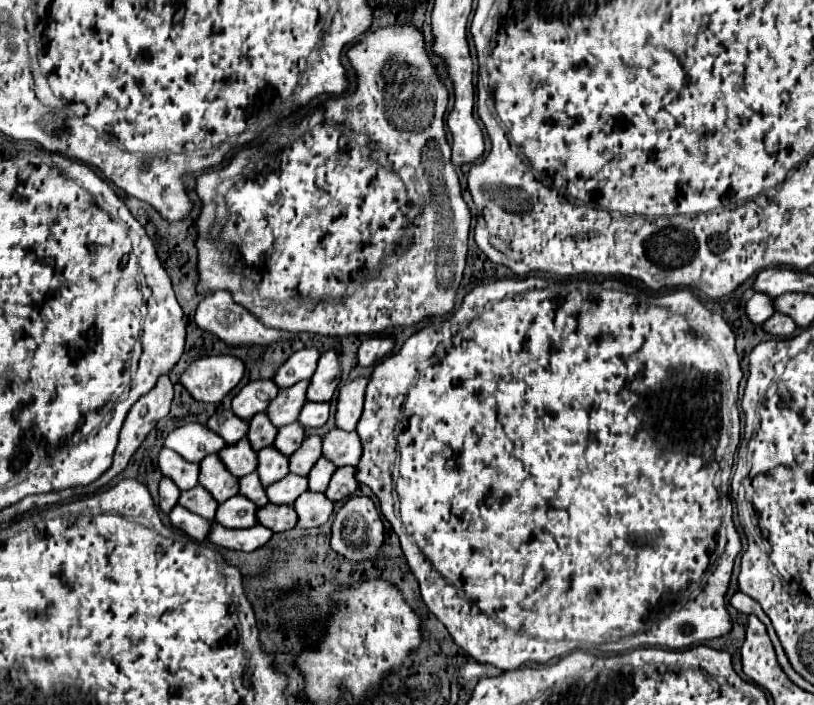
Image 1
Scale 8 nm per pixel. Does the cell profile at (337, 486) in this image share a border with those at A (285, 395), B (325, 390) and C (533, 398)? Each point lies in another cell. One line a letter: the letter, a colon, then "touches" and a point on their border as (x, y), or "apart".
A: apart
B: apart
C: touches (354, 475)

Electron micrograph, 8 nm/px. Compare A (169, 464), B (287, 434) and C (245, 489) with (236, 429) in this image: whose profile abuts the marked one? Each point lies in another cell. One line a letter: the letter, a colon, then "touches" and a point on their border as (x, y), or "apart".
A: apart
B: apart
C: apart

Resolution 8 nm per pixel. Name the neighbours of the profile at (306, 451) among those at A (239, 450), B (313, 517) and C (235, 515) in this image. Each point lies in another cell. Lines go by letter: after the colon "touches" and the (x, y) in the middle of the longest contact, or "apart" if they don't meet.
A: apart
B: apart
C: apart

